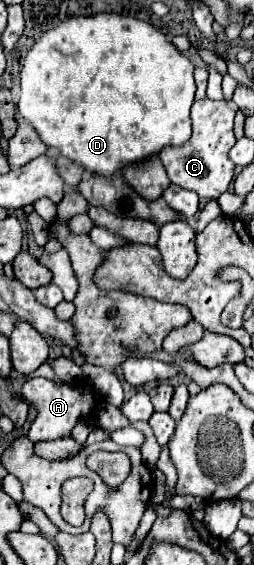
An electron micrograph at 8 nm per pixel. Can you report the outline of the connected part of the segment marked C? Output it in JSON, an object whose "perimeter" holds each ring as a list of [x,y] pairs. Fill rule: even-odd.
{"perimeter":[[[203,98],[193,104],[191,108],[193,136],[189,138],[189,142],[179,148],[163,148],[163,152],[159,152],[159,160],[163,162],[173,184],[193,190],[197,192],[199,198],[207,198],[207,200],[217,200],[223,192],[227,192],[229,182],[233,180],[235,174],[235,164],[229,158],[229,150],[235,144],[235,134],[233,134],[235,112],[237,106],[231,100],[217,102]]]}

